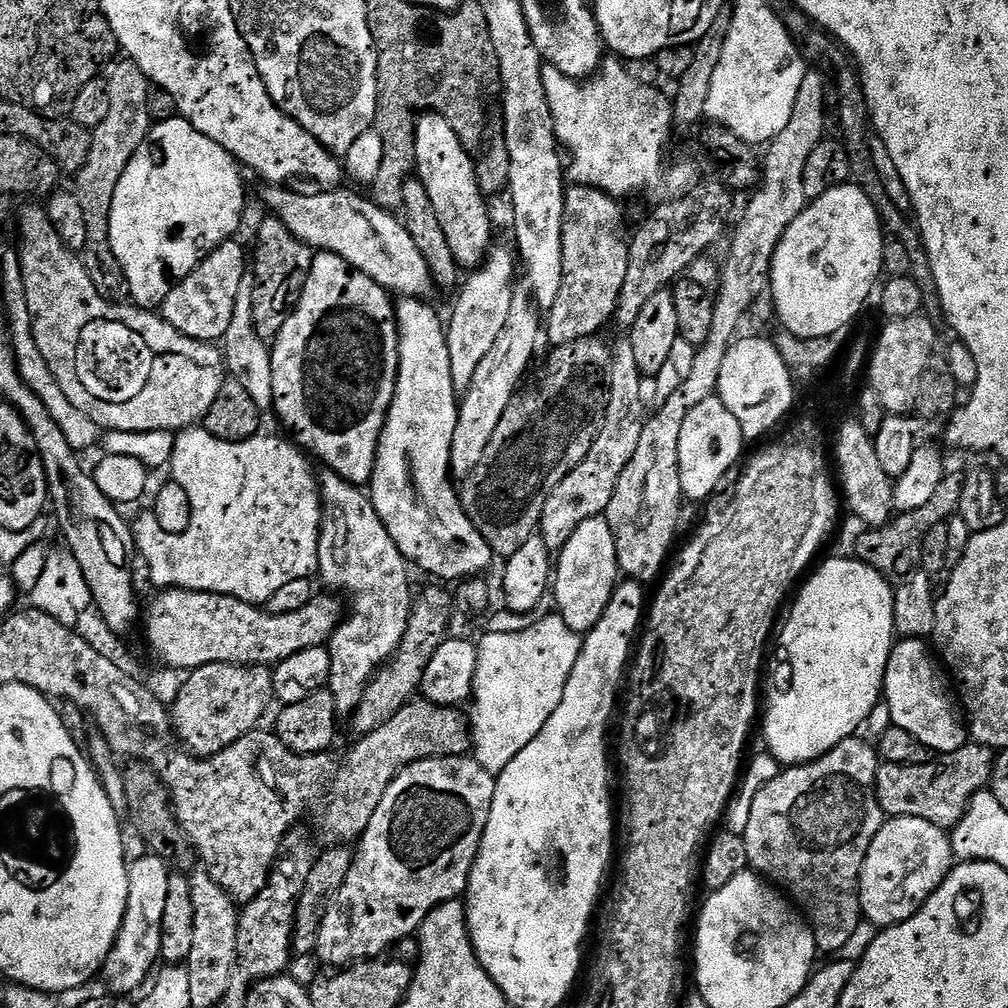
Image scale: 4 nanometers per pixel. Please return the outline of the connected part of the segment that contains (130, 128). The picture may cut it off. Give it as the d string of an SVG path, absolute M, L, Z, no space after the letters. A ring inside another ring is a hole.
M123 63L113 70L112 76L107 77L110 110L106 110L106 118L102 118L100 125L91 129L89 157L74 176L74 191L86 222L86 246L82 253L84 269L86 274L90 274L90 282L94 282L94 290L106 299L117 302L129 299L130 286L110 246L110 210L114 206L114 190L118 190L118 182L126 166L130 166L130 158L134 158L138 146L142 146L148 129L154 123L154 117L148 113L148 77L137 64Z

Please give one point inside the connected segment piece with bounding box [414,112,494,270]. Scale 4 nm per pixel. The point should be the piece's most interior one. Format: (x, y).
(443, 167)

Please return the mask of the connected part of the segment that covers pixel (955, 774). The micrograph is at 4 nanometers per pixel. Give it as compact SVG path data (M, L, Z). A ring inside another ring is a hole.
M975 742L937 755L929 764L885 764L876 771L876 797L885 817L922 818L945 830L955 828L970 802L992 783L993 749Z

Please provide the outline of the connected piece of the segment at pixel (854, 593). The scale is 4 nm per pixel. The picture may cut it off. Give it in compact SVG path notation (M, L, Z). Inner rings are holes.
M857 558L828 560L816 573L814 572L803 581L803 584L805 583L804 589L802 589L802 584L799 589L799 592L801 591L800 597L797 598L796 605L793 606L792 613L789 614L788 621L784 624L784 629L782 629L783 624L779 629L780 649L776 652L776 673L772 676L772 689L768 692L768 713L765 716L763 713L762 716L762 724L764 720L764 740L768 743L767 751L781 766L809 764L810 761L822 758L827 752L834 750L834 746L838 746L838 742L848 740L861 731L859 728L867 722L868 715L876 708L876 703L881 703L884 691L884 675L886 674L886 666L894 643L896 630L894 626L894 588L889 577L884 576L878 570L864 564L863 561Z

